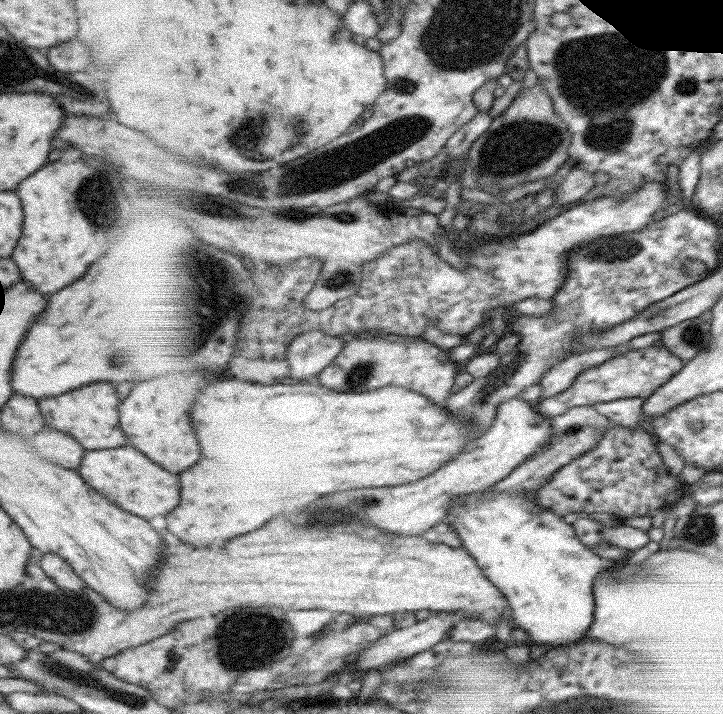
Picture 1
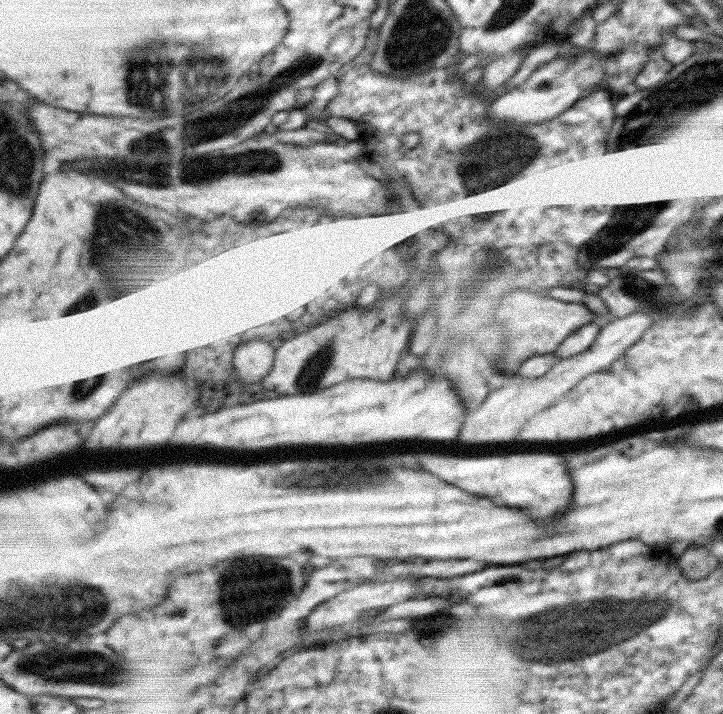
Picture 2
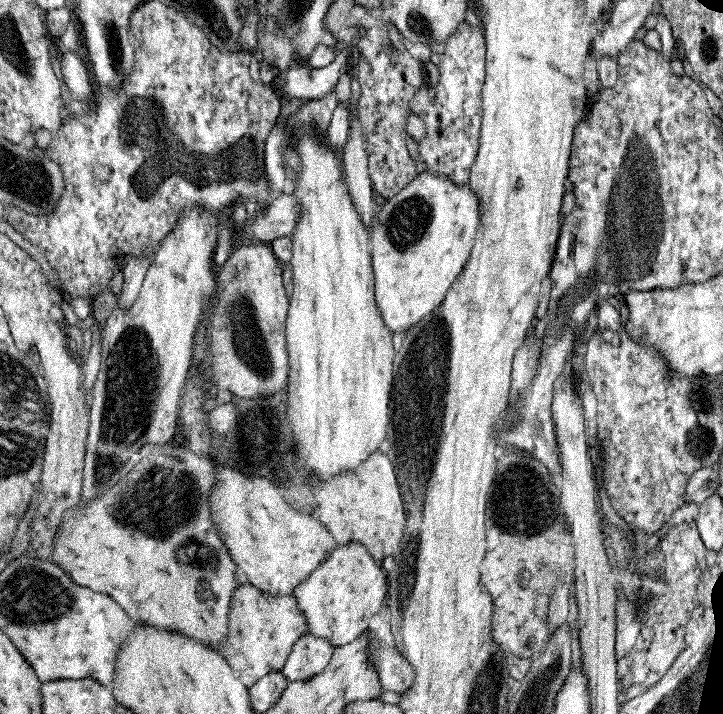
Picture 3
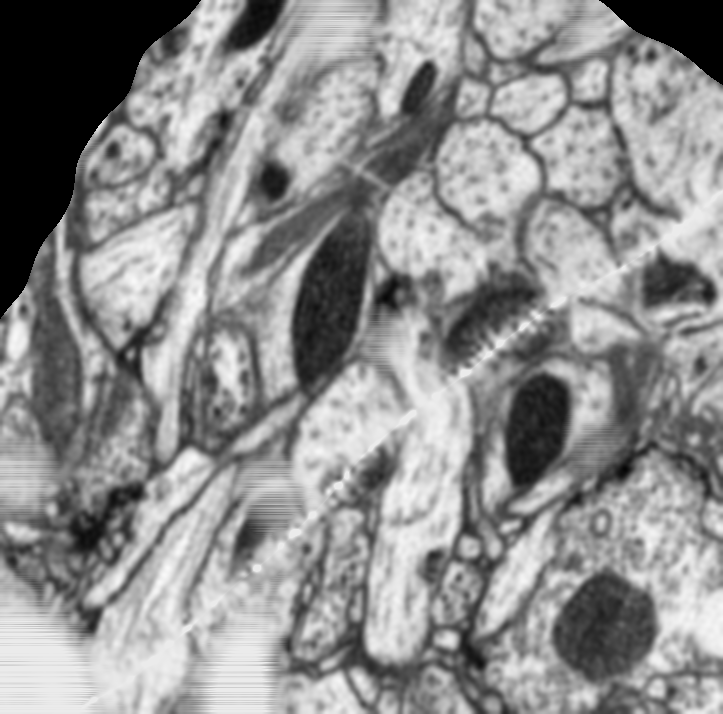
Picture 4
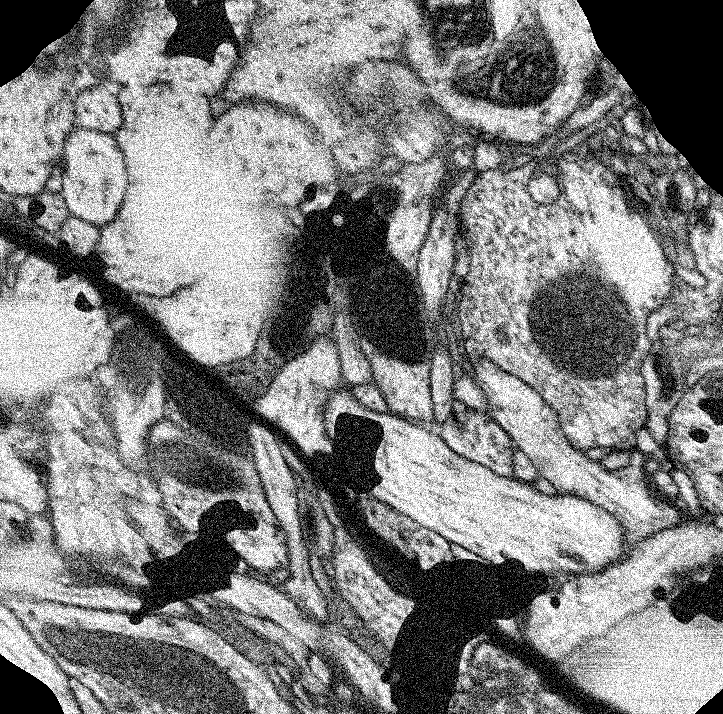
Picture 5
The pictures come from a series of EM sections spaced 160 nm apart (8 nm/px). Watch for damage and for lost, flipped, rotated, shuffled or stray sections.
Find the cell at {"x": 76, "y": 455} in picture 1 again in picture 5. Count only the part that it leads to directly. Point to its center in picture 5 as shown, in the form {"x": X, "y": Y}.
{"x": 94, "y": 177}

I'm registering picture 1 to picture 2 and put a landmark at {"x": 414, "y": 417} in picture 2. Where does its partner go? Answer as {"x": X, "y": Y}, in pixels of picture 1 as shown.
{"x": 460, "y": 420}

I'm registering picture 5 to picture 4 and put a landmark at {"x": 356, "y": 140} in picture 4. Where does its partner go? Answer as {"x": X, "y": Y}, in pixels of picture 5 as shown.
{"x": 84, "y": 319}

